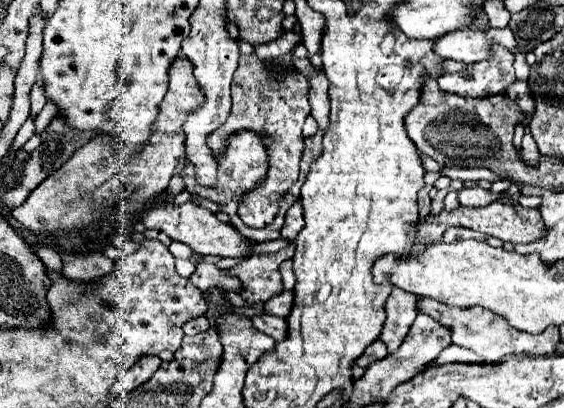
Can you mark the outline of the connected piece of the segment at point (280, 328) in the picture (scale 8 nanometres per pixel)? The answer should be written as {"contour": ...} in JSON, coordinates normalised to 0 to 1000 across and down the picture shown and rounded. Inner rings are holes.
{"contour":[[[459,770],[459,775],[449,775],[449,799],[477,824],[484,824],[491,838],[495,833],[505,833],[509,824],[509,789],[505,779],[495,779],[495,775],[484,775],[484,770]]]}

